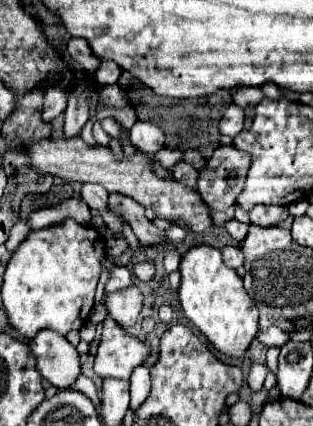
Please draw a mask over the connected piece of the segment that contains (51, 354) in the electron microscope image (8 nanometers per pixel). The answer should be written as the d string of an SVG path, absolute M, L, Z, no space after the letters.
M40 330L28 340L36 368L56 388L68 388L80 376L80 360L76 348L52 330Z

